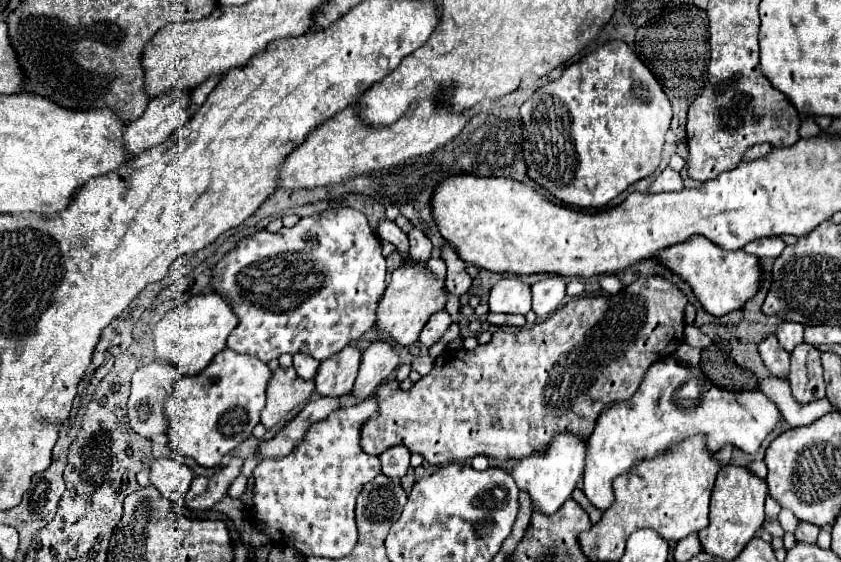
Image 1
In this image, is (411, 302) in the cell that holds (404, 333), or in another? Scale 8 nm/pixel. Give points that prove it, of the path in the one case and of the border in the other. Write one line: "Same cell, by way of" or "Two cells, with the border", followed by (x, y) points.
Same cell, by way of (411, 315)

